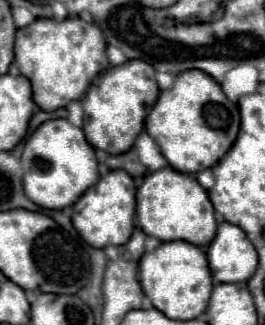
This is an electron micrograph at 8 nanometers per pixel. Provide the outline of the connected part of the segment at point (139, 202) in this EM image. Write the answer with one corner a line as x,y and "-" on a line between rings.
164,167
148,173
136,191
136,219
140,229
160,241
190,241
192,245
206,247
216,233
214,207
210,205
206,189
192,177

